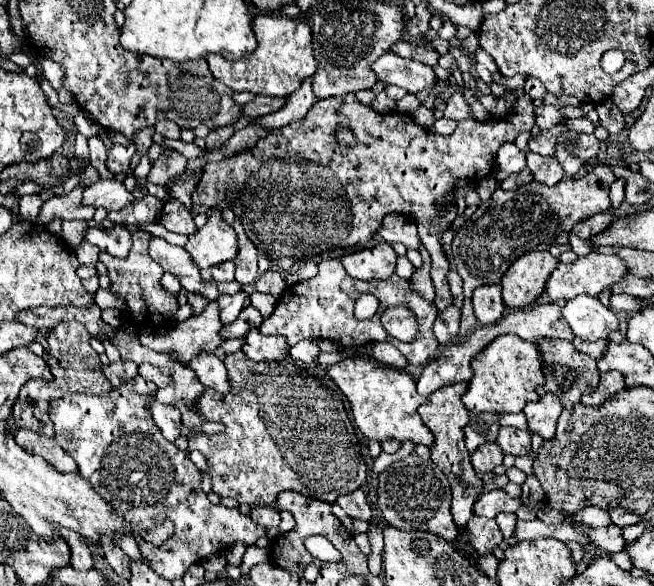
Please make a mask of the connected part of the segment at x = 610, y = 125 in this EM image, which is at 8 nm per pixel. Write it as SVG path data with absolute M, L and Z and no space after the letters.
M605 99L603 103L597 103L595 111L599 113L599 125L605 127L611 135L617 135L617 133L623 131L625 119L623 119L621 111L613 105L611 99Z

